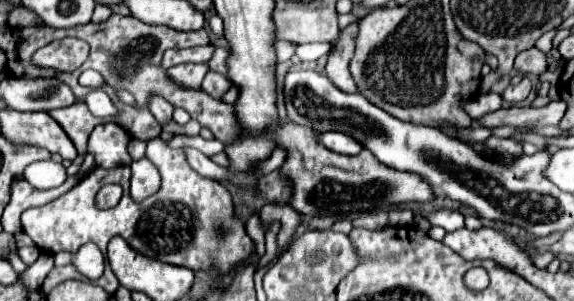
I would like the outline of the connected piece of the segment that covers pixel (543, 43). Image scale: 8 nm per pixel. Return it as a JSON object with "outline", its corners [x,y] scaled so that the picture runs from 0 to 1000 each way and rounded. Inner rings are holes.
{"outline":[[[962,96],[955,106],[951,106],[943,126],[936,133],[932,143],[932,156],[939,159],[944,173],[949,179],[956,176],[962,163],[962,136],[963,126],[969,120],[972,110],[972,96]]]}

